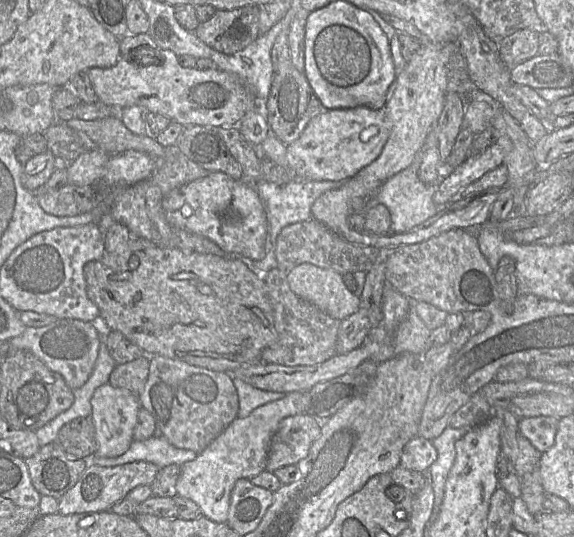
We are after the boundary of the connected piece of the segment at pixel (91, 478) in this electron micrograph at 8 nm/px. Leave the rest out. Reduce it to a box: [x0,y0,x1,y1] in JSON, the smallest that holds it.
[58,461,159,515]

